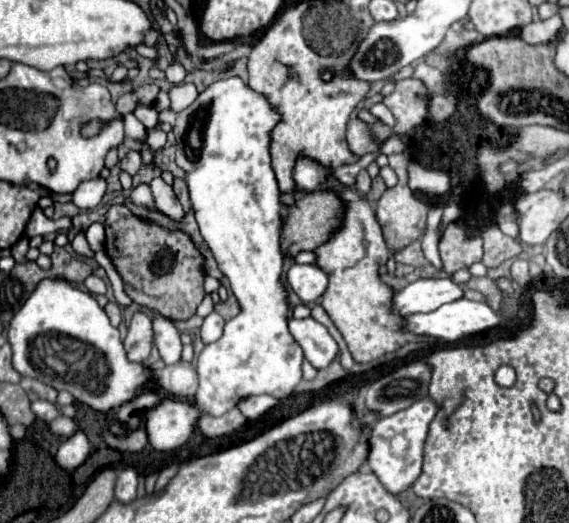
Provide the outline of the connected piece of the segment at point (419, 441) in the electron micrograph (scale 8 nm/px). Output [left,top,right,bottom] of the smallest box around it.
[368,397,438,495]

